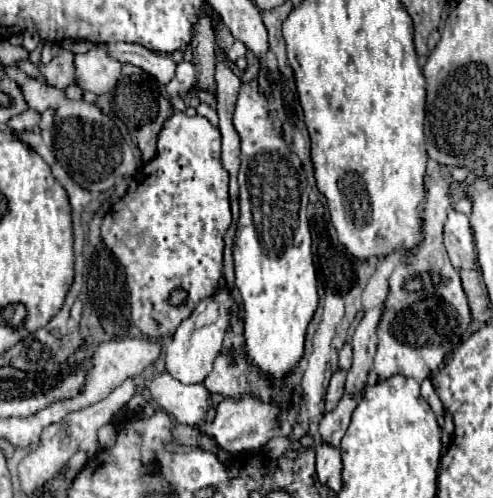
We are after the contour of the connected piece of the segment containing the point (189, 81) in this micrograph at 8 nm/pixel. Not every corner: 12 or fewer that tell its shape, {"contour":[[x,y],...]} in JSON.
{"contour":[[181,62],[165,86],[169,96],[185,96],[197,82],[195,64]]}

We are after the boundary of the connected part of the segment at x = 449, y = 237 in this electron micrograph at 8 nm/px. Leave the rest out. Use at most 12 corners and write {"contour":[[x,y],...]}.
{"contour":[[455,210],[445,248],[457,270],[477,266],[469,218]]}

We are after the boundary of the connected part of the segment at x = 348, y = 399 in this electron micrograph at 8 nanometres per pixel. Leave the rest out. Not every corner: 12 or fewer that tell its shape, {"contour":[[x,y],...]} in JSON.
{"contour":[[343,396],[319,422],[321,442],[339,446],[359,396]]}

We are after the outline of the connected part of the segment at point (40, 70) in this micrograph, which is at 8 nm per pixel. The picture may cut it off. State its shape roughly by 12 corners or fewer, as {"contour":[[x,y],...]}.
{"contour":[[73,52],[57,56],[36,66],[20,62],[29,76],[65,90],[75,82]]}

